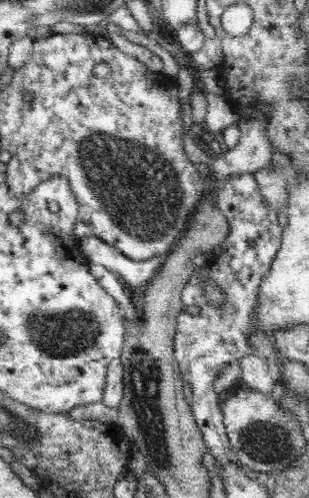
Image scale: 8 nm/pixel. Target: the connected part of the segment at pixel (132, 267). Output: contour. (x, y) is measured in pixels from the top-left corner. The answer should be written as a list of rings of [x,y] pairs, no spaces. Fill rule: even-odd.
[[[84,236],[79,241],[80,249],[91,263],[103,265],[128,289],[149,285],[165,263],[165,255],[135,261],[94,236]]]

